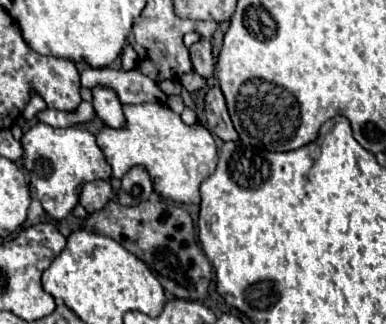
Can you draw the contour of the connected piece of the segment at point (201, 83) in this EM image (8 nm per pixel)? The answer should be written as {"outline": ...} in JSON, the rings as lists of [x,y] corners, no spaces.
{"outline":[[[188,72],[188,74],[184,74],[184,78],[180,80],[182,82],[182,86],[192,94],[192,92],[198,92],[198,90],[202,90],[204,86],[206,86],[206,80],[200,76],[200,74],[196,74],[196,72]]]}

